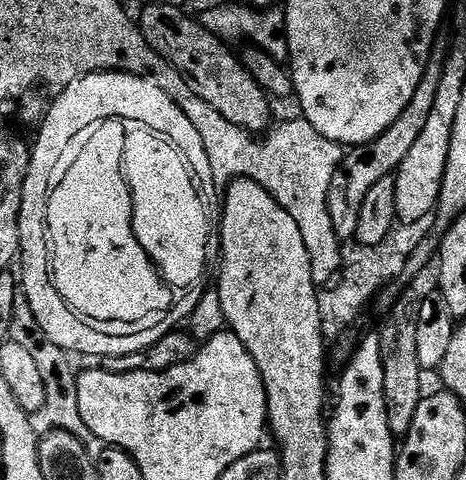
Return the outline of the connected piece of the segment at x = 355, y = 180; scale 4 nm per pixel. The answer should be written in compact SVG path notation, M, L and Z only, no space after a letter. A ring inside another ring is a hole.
M445 34L435 37L429 61L423 70L423 78L419 78L419 86L415 90L411 102L407 102L403 114L399 114L399 118L395 118L395 122L391 122L391 126L387 126L387 130L383 130L383 134L379 134L379 138L375 138L370 144L350 147L342 155L341 164L335 170L335 178L331 178L327 206L331 214L331 226L335 226L335 234L343 242L352 241L356 237L359 226L359 210L363 206L363 198L367 198L371 186L375 186L375 182L379 182L379 178L393 176L397 167L403 162L403 158L407 158L407 153L411 151L413 143L419 139L419 134L422 132L424 124L427 123L431 109L435 106L435 93L439 90L439 78L443 78L443 66L449 57L450 47L450 37L449 40Z

